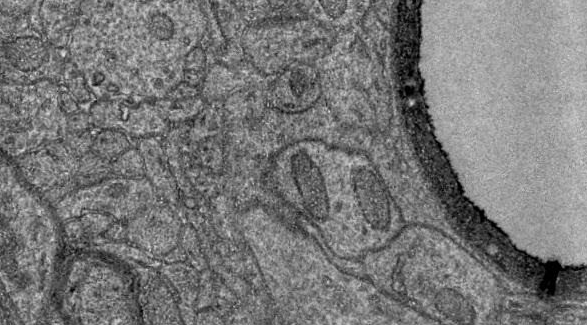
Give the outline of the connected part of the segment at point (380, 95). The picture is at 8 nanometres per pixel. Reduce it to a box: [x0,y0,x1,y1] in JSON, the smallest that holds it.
[312,24,392,132]

